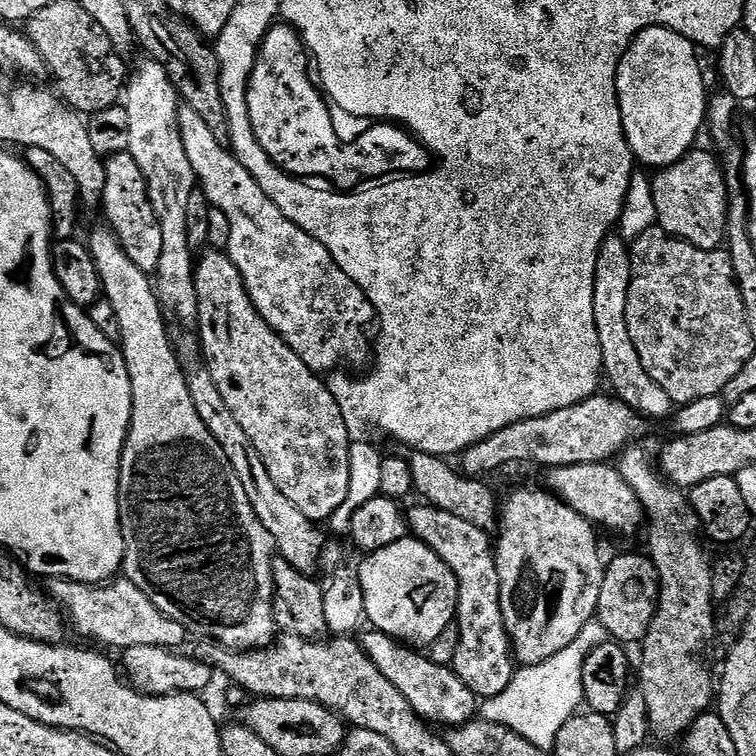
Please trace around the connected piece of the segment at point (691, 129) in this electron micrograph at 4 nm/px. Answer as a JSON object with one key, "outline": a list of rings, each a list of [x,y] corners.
{"outline":[[[643,28],[634,39],[632,44],[626,50],[626,54],[620,59],[620,65],[618,66],[618,74],[616,75],[616,97],[620,103],[620,113],[622,114],[622,126],[624,127],[624,133],[628,139],[628,145],[632,151],[633,157],[637,161],[640,160],[644,164],[649,164],[652,170],[659,170],[662,168],[669,168],[674,162],[678,162],[688,152],[693,151],[694,145],[692,144],[696,140],[696,135],[699,134],[700,128],[705,127],[706,117],[708,114],[708,101],[710,99],[710,92],[704,89],[704,72],[700,69],[700,60],[698,57],[698,49],[693,41],[688,40],[681,32],[674,31],[673,28]]]}

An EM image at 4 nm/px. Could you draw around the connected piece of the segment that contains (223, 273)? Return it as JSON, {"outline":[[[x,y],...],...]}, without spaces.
{"outline":[[[220,250],[206,252],[201,260],[199,257],[194,271],[196,274],[196,320],[198,325],[200,324],[200,344],[204,347],[204,360],[208,363],[209,374],[212,375],[211,387],[216,388],[218,394],[222,394],[222,402],[226,402],[226,406],[230,406],[230,414],[234,414],[234,418],[238,418],[238,422],[242,425],[242,430],[246,430],[246,438],[250,438],[254,450],[258,450],[266,470],[270,470],[270,478],[274,478],[274,486],[278,486],[278,490],[282,490],[282,494],[286,494],[286,498],[290,498],[290,502],[294,502],[294,506],[298,506],[298,510],[302,510],[302,514],[306,514],[306,518],[310,518],[314,522],[321,522],[320,520],[328,522],[334,512],[342,506],[346,494],[349,493],[350,454],[348,447],[350,433],[344,421],[342,410],[338,406],[334,394],[330,394],[327,383],[317,373],[312,372],[310,366],[306,366],[306,362],[302,362],[302,358],[298,358],[298,354],[294,354],[292,347],[256,313],[256,308],[244,288],[244,280],[240,277],[240,272],[234,266],[231,258]]]}

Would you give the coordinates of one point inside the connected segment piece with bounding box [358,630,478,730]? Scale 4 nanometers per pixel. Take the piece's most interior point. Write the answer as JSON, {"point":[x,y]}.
{"point":[436,693]}

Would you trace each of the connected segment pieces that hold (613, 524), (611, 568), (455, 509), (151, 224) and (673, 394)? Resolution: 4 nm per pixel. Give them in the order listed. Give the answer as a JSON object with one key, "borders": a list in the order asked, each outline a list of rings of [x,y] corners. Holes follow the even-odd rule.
{"borders":[[[[611,463],[579,464],[551,469],[547,475],[547,487],[574,511],[582,514],[582,518],[589,520],[593,526],[605,524],[610,531],[621,532],[624,536],[632,536],[640,527],[645,527],[646,517],[642,502],[638,494],[634,494],[626,478],[622,478],[619,467]]],[[[628,552],[625,556],[616,556],[607,561],[602,578],[602,590],[598,594],[598,606],[595,619],[600,622],[615,643],[621,646],[628,644],[639,645],[644,636],[650,630],[650,622],[656,613],[658,598],[660,597],[660,579],[654,562],[647,555],[639,556],[636,552]]],[[[413,451],[407,457],[410,474],[413,475],[413,489],[421,501],[441,508],[444,512],[455,514],[465,522],[485,530],[491,529],[498,520],[498,500],[490,489],[484,485],[485,481],[464,475],[463,471],[451,468],[447,459],[431,456],[428,452]],[[412,455],[412,456],[411,456]]],[[[127,150],[117,151],[109,156],[112,157],[107,157],[106,160],[106,183],[102,188],[104,212],[109,220],[107,223],[111,231],[116,233],[116,239],[120,241],[134,266],[138,266],[138,270],[143,272],[155,273],[162,258],[162,230],[160,219],[156,217],[156,211],[148,197],[144,174]]],[[[659,226],[645,229],[636,240],[631,241],[630,251],[632,273],[626,298],[626,326],[630,326],[630,338],[634,338],[638,358],[642,358],[646,374],[650,374],[652,381],[666,390],[676,406],[689,404],[698,398],[721,395],[726,382],[742,370],[742,362],[754,354],[748,349],[752,335],[727,251],[707,252],[671,236]]]]}

